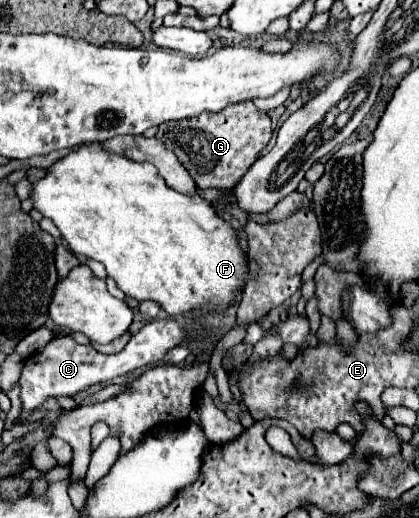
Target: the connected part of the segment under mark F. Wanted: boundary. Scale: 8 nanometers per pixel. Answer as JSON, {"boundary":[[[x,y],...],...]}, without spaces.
{"boundary":[[[100,142],[84,144],[56,160],[46,170],[46,176],[32,184],[30,202],[44,218],[56,224],[76,256],[102,262],[108,276],[126,296],[138,302],[154,300],[172,316],[186,316],[196,308],[202,312],[224,310],[232,302],[234,292],[244,288],[248,276],[246,254],[238,246],[232,226],[214,212],[210,202],[202,196],[190,200],[190,196],[174,192],[152,164],[108,152]]]}

